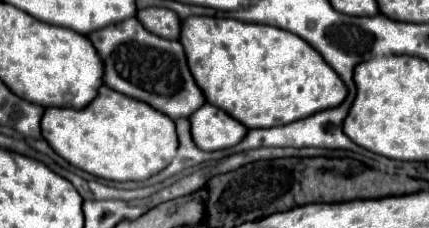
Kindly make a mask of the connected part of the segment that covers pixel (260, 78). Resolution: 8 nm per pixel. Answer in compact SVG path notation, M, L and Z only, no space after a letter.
M189 16L181 20L181 34L179 42L185 48L189 70L205 94L205 100L229 116L239 120L247 128L271 128L283 126L293 120L301 120L315 112L339 106L345 96L347 88L341 78L301 40L293 36L293 32L285 32L275 26L265 24L247 24L233 18L211 18L211 16Z

